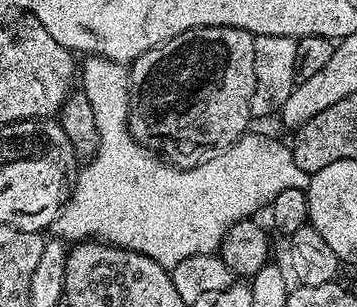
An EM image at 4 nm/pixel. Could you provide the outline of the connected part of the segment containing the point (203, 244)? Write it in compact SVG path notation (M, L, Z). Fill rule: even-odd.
M90 56L85 59L86 62L80 66L80 90L88 96L88 104L92 104L92 113L96 119L96 132L100 132L100 148L96 152L96 156L91 162L85 163L77 171L76 177L72 183L70 198L62 205L62 210L56 216L52 227L53 237L61 238L67 244L77 244L79 242L89 242L97 240L105 242L108 246L119 246L125 250L132 252L140 252L147 254L152 260L156 260L161 266L173 268L180 264L182 260L188 259L190 256L197 254L214 254L221 247L222 237L228 232L228 228L232 228L232 224L249 219L258 209L265 207L280 192L284 192L284 188L300 188L305 190L310 185L311 175L303 172L296 164L293 149L289 145L286 146L282 142L277 142L274 138L269 138L266 134L253 134L247 132L242 135L238 141L232 143L223 154L218 154L214 158L202 162L199 166L189 168L179 168L171 166L169 162L163 160L155 151L148 150L130 135L130 122L128 121L128 96L130 95L130 72L127 63L114 62L111 58L100 58Z

